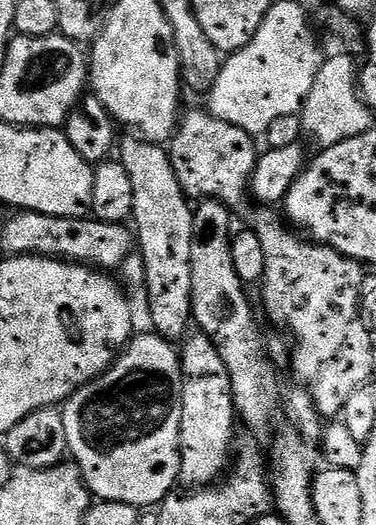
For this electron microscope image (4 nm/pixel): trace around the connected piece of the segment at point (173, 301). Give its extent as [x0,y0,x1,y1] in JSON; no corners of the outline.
[119,136,194,344]

